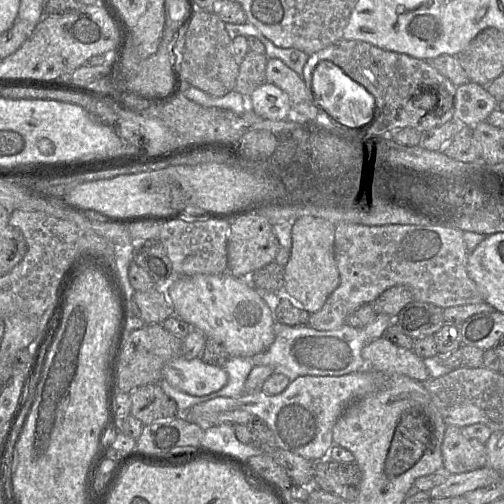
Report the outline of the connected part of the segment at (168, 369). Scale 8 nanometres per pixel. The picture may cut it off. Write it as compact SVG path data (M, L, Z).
M199 357L171 359L163 368L163 379L174 388L192 396L206 396L222 389L228 374L223 367L204 363Z

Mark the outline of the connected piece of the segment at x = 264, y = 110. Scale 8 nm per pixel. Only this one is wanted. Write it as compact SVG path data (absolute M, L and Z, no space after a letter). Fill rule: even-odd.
M266 81L248 97L248 107L256 115L274 121L292 116L291 101L287 93Z

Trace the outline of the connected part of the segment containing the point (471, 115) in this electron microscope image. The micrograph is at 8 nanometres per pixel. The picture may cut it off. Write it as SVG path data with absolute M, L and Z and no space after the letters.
M467 81L457 86L453 105L454 117L466 126L474 127L485 121L497 105L497 100L486 87Z

